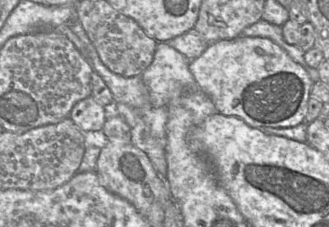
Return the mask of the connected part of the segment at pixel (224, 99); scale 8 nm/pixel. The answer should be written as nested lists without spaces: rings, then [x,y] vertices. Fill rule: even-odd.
[[[240,35],[209,44],[199,57],[190,60],[189,70],[197,87],[225,116],[238,117],[254,128],[286,128],[305,122],[313,81],[271,39]]]

